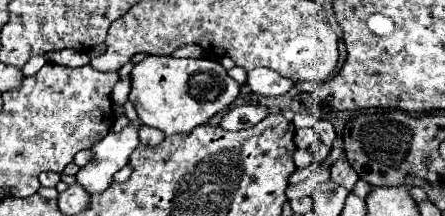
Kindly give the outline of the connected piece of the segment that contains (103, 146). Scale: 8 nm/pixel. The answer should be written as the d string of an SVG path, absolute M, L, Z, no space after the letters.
M130 123L120 133L108 133L104 139L92 145L92 161L80 167L76 173L78 183L90 195L104 193L114 183L114 173L128 163L128 157L138 143L136 123Z

